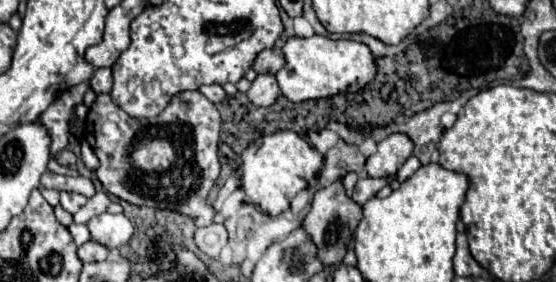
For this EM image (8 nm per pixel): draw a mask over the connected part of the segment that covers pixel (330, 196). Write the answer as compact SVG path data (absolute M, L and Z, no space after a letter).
M335 180L331 186L321 188L315 194L311 210L305 216L301 226L305 228L305 232L309 234L309 238L317 246L317 258L321 260L321 264L337 266L343 262L343 256L347 252L347 244L351 240L351 224L355 224L355 228L357 228L359 220L361 220L361 206L355 204L351 198L347 198L341 180Z

